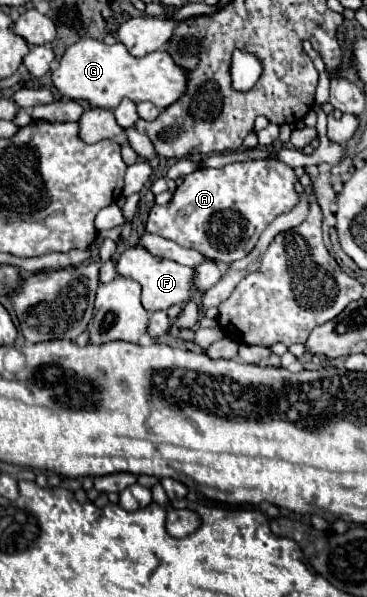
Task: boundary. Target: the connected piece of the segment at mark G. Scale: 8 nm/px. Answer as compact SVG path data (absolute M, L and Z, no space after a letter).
M81 38L69 46L53 70L53 84L61 96L83 100L97 108L113 110L123 98L139 102L153 102L157 108L167 108L187 92L187 70L177 66L167 50L155 50L143 58L131 56L125 44L107 46L101 40Z

